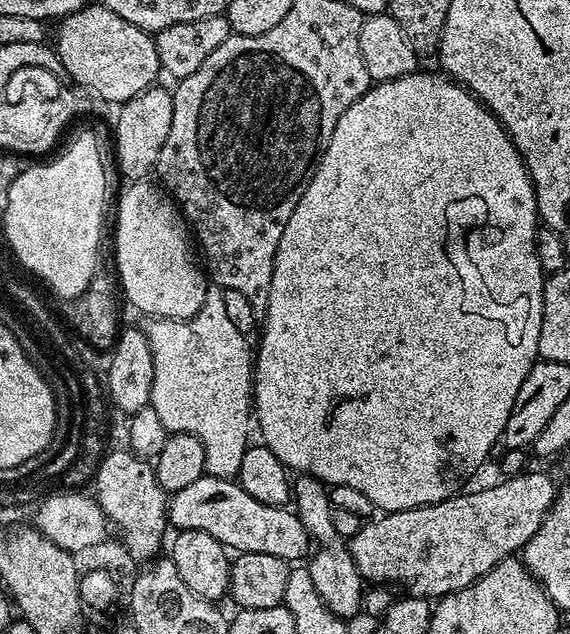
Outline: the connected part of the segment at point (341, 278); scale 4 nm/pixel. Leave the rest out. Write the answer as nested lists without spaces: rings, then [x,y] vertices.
[[[421,70],[415,75],[407,75],[402,79],[390,79],[377,82],[368,88],[367,94],[359,99],[338,121],[334,129],[334,137],[324,154],[324,160],[320,162],[319,169],[314,173],[306,193],[298,201],[286,229],[282,233],[280,248],[276,254],[276,264],[272,274],[272,288],[268,291],[266,306],[268,306],[268,320],[264,323],[264,336],[260,339],[260,351],[254,355],[254,419],[260,422],[260,435],[263,446],[269,447],[282,461],[285,467],[296,473],[311,475],[319,479],[329,488],[349,487],[358,489],[358,493],[366,493],[370,501],[384,513],[393,511],[409,511],[415,507],[428,507],[431,503],[441,503],[447,499],[454,499],[461,494],[464,482],[483,465],[488,459],[488,454],[496,447],[500,438],[504,439],[510,424],[514,419],[514,412],[518,407],[516,398],[536,363],[536,354],[542,351],[542,336],[544,333],[544,289],[546,286],[546,274],[540,264],[540,255],[536,252],[536,226],[541,226],[542,218],[537,202],[536,186],[532,183],[532,177],[528,172],[524,156],[519,148],[512,142],[511,135],[505,130],[500,120],[496,118],[489,107],[485,107],[467,87],[461,87],[455,79],[443,74],[431,75],[430,72]]]

